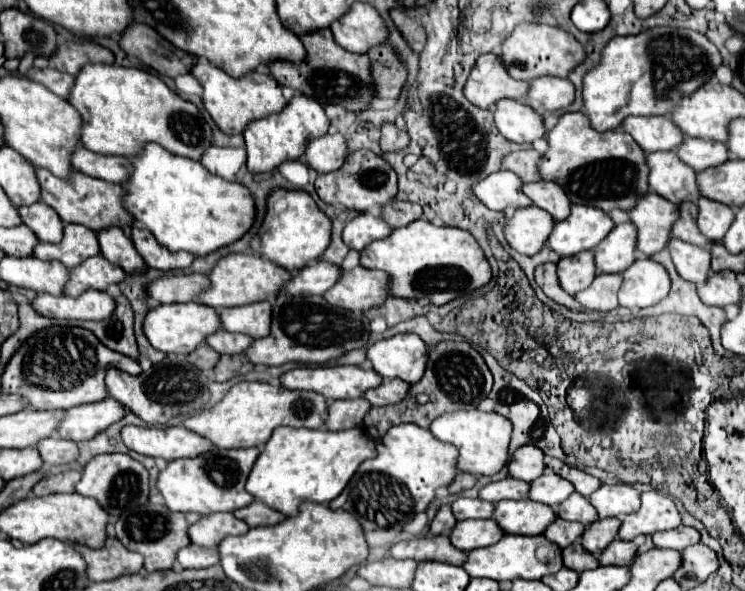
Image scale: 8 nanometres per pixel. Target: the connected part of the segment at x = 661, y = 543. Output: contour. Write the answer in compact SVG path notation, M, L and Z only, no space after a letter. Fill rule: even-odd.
M679 526L675 530L665 530L665 532L655 532L653 534L653 544L657 548L671 548L671 550L685 550L691 544L699 542L699 532L691 526Z

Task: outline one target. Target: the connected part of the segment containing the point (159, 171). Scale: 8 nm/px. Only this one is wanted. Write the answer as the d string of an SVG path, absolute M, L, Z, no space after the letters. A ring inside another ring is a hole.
M147 144L143 154L133 156L131 162L135 170L131 174L131 180L125 184L127 188L125 206L133 214L133 218L141 222L147 230L151 230L155 238L171 252L185 250L195 256L207 256L217 248L237 242L245 232L251 230L257 210L255 210L253 194L243 184L229 182L221 176L215 176L201 162L175 156L165 148L161 148L159 144Z

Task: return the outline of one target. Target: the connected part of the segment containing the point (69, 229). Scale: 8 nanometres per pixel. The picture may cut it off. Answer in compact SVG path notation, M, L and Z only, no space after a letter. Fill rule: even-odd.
M65 224L65 234L59 244L39 242L33 252L41 260L61 260L69 270L95 254L101 254L97 234L79 224Z

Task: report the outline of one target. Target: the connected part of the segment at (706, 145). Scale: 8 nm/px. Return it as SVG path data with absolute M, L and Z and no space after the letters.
M685 138L683 146L677 148L677 154L697 172L711 166L721 166L725 160L729 160L727 146L723 142L707 142L699 138Z

